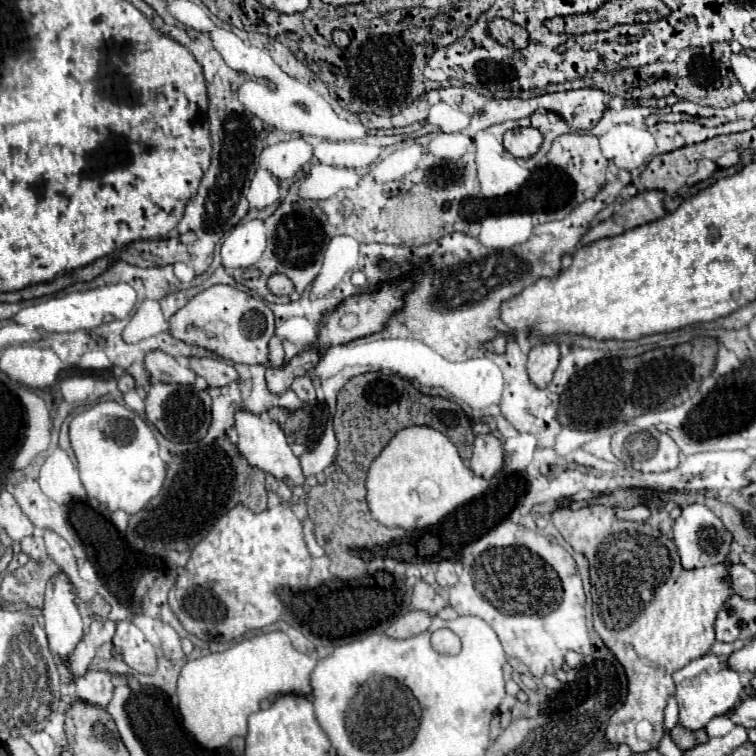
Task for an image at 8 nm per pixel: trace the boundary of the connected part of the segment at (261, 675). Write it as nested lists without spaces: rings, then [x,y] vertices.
[[[262,632],[236,642],[224,652],[190,660],[178,678],[182,722],[204,748],[222,748],[232,738],[246,736],[246,720],[260,710],[262,700],[288,692],[312,696],[310,674],[316,664],[318,658],[292,648],[284,632]]]

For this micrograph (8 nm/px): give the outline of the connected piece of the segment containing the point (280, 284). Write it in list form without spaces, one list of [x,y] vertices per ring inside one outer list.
[[[272,274],[268,278],[268,290],[276,296],[284,296],[284,294],[292,294],[294,286],[286,274]]]

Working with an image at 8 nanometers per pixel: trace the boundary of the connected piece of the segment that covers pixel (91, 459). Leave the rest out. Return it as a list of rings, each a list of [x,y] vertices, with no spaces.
[[[104,400],[76,414],[70,422],[70,444],[88,496],[106,504],[110,512],[124,510],[126,514],[136,514],[160,492],[166,466],[158,454],[158,442],[148,424],[126,406]]]

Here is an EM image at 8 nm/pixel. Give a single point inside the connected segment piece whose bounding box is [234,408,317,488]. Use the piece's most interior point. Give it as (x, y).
(261, 441)

